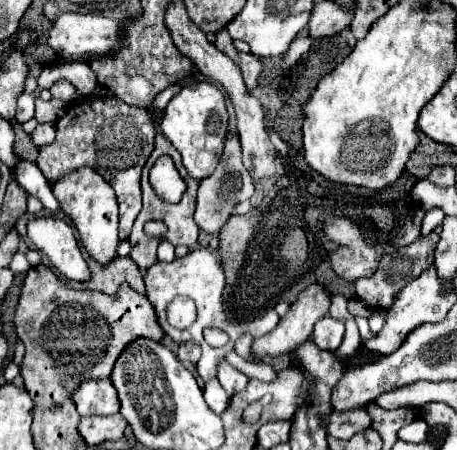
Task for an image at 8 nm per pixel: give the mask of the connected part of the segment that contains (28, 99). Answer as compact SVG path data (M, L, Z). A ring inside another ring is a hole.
M22 94L18 98L18 108L16 108L16 122L24 124L26 120L34 118L34 98L30 94Z

